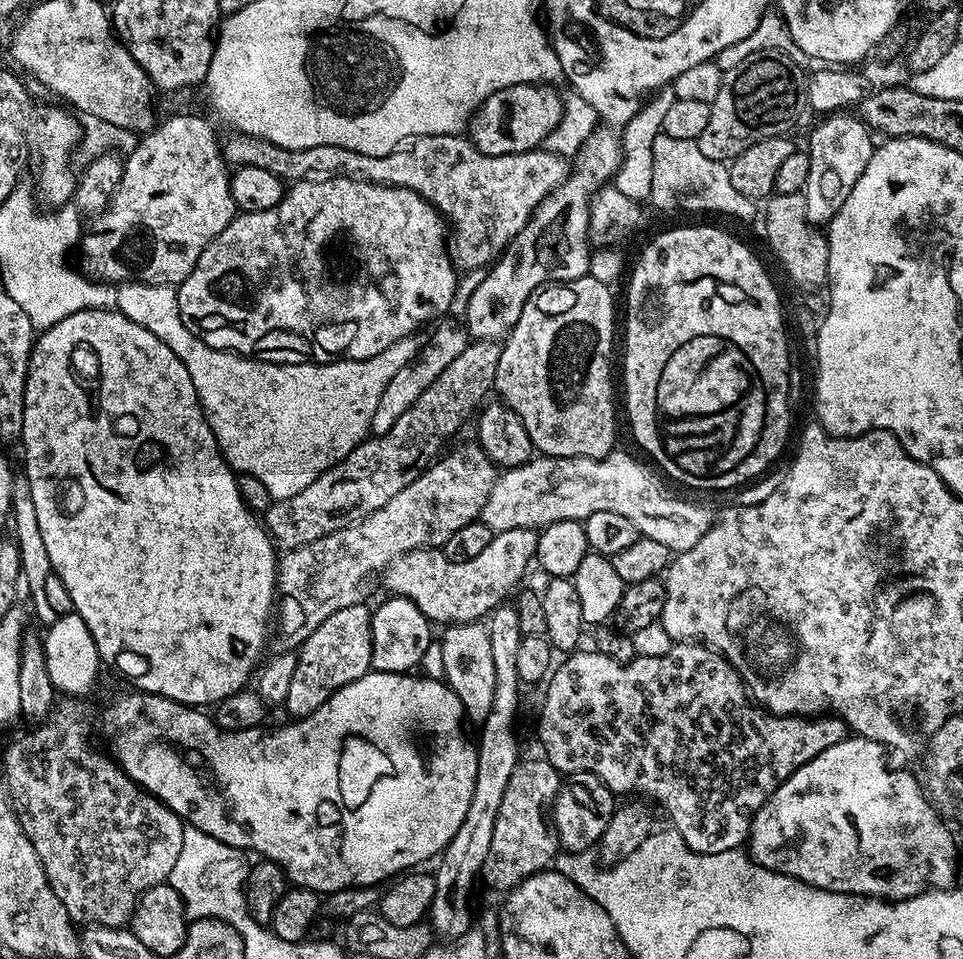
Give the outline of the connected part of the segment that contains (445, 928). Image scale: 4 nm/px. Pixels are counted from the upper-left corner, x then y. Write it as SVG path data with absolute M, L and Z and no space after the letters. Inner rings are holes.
M511 603L499 604L487 617L486 627L490 634L490 655L494 658L494 700L492 709L486 719L479 725L480 740L476 744L478 758L478 778L474 778L474 798L470 798L470 810L466 810L466 818L462 818L462 826L458 826L458 834L444 847L439 857L440 869L435 869L436 893L434 902L430 902L427 923L433 933L440 938L455 938L466 934L472 924L472 879L481 875L488 851L494 836L494 822L498 816L498 806L502 804L502 794L506 794L506 782L510 782L510 774L514 774L517 764L522 759L520 748L516 745L516 728L512 723L516 720L516 711L520 708L520 691L522 685L518 678L518 642L522 642L524 633L518 626L518 610Z

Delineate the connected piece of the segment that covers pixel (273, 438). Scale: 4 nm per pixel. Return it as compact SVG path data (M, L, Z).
M130 280L116 290L115 311L121 312L130 322L146 326L154 338L166 342L174 354L178 354L182 366L194 382L194 390L200 399L204 416L210 430L224 455L224 461L237 474L253 476L270 490L273 500L294 498L301 490L306 490L314 478L318 478L327 468L333 468L338 461L346 458L369 435L374 410L382 402L382 390L405 366L416 359L422 344L415 335L394 342L382 354L365 360L337 360L329 364L269 364L247 356L237 356L234 352L221 352L206 346L192 331L184 325L178 310L176 288L171 284L147 284Z

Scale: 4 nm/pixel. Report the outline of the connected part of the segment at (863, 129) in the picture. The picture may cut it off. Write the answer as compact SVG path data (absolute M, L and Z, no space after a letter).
M828 114L808 136L806 151L810 158L810 175L806 177L804 197L806 218L814 226L826 226L842 210L842 202L850 198L854 182L862 178L866 162L870 162L874 151L873 133L856 114Z

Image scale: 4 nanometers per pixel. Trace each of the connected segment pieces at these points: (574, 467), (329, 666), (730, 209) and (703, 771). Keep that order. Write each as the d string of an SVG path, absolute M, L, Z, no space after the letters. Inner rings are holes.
M613 450L600 460L540 454L522 466L501 471L490 498L486 498L486 506L482 506L480 521L490 526L495 534L519 528L539 530L559 520L582 522L590 518L590 514L607 510L630 518L630 522L638 526L641 536L662 542L669 553L690 550L690 546L694 546L694 542L712 527L713 513L708 513L692 500L675 496L647 463L644 465L630 453L620 451Z
M362 603L329 612L299 645L294 678L290 678L290 690L282 705L289 717L310 715L330 699L333 692L362 678L372 668L372 612L368 607Z
M660 133L656 136L652 146L652 190L650 202L664 210L674 204L674 200L686 193L693 192L690 206L694 210L718 212L732 216L744 222L750 222L759 217L760 208L754 201L739 193L731 185L728 164L712 158L699 149L696 140L686 138L673 138Z
M676 642L673 643L671 651L666 654L662 654L661 656L638 654L634 659L628 660L624 664L617 660L610 659L605 652L599 650L593 650L593 652L584 651L585 650L577 650L571 653L567 658L561 659L564 661L562 661L561 664L559 661L559 663L555 665L554 671L549 675L546 681L546 687L543 689L543 691L545 690L544 705L540 708L540 744L544 747L544 752L542 752L543 759L550 761L561 774L567 774L569 772L589 772L590 774L594 774L598 778L602 778L604 785L614 794L621 794L620 792L632 792L628 794L636 794L636 791L641 788L642 791L664 804L665 810L668 811L669 818L672 819L671 827L682 839L684 839L686 846L690 846L690 850L694 850L698 854L722 854L726 850L740 848L748 839L748 831L752 829L752 819L754 818L754 814L767 802L770 798L770 794L774 794L776 787L782 782L786 782L786 778L790 778L790 774L794 774L794 770L798 770L802 766L806 766L806 762L818 758L818 754L822 754L822 750L830 750L830 746L834 746L838 742L847 740L850 735L848 725L838 716L833 716L831 714L816 714L811 718L806 716L776 716L773 712L768 711L767 708L761 708L759 704L753 701L748 689L744 687L743 680L741 680L738 673L736 673L735 668L733 668L719 652L716 652L703 642Z

